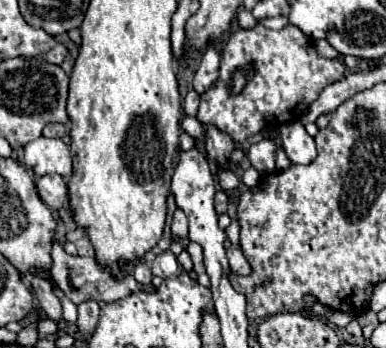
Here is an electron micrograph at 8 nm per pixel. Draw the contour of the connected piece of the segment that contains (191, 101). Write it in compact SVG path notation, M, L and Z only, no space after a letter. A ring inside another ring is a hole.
M188 91L188 95L184 97L184 105L182 105L186 115L190 115L190 117L196 115L196 111L198 111L198 99L200 99L200 95L196 91Z

